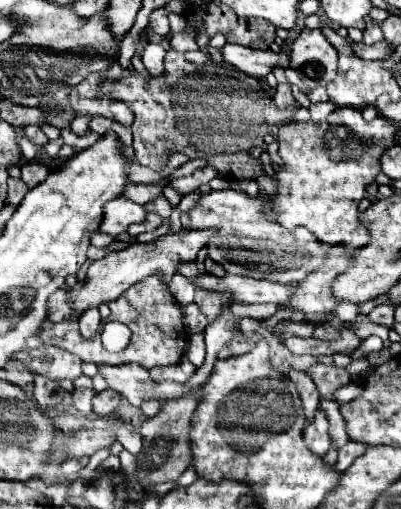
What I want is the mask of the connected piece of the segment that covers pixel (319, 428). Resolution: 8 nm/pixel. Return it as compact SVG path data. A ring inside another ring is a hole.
M316 412L314 420L306 426L304 430L304 444L310 452L316 456L324 456L330 448L330 438L328 438L328 424L322 412Z

